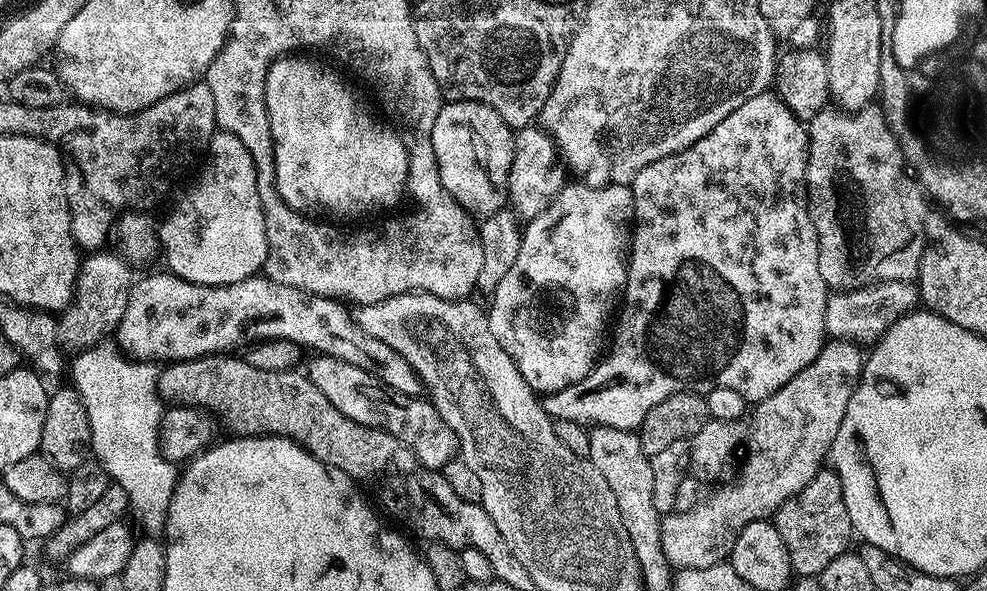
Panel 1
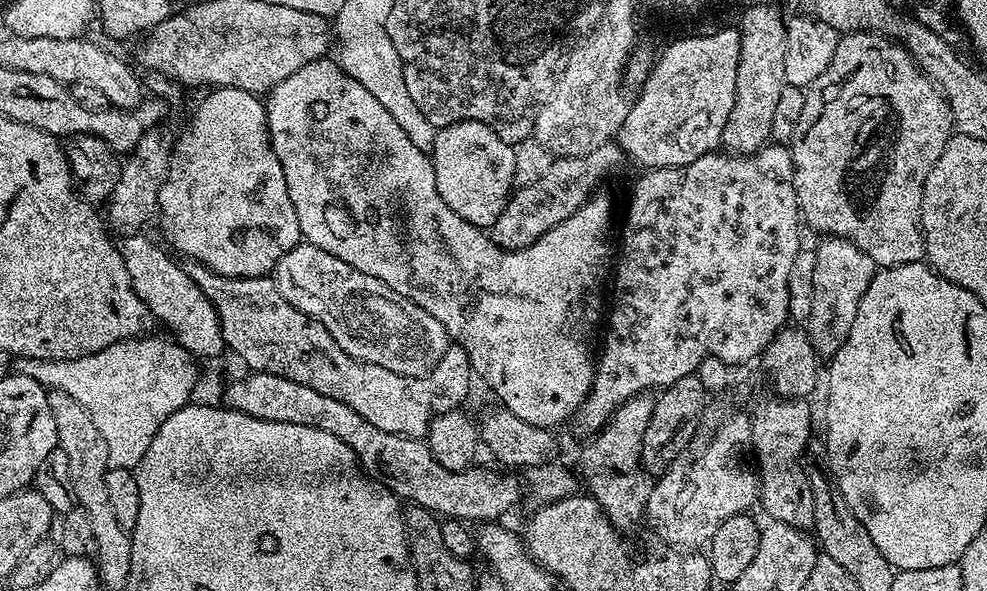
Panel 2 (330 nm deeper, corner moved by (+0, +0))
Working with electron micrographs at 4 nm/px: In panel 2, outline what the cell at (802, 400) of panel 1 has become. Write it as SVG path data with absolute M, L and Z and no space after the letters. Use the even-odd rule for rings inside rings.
M830 236L821 241L814 248L814 302L810 306L806 331L816 355L831 358L840 349L842 342L846 342L846 334L850 334L850 326L854 326L858 306L862 302L862 296L866 294L866 286L870 286L875 278L878 266L874 258L870 258L870 254L858 250L858 246L854 246L849 240Z

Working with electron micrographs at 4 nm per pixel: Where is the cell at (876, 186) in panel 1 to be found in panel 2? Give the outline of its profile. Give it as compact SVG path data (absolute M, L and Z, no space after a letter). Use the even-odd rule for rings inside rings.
M849 32L841 35L837 42L837 49L830 59L830 64L822 74L813 80L812 84L804 88L804 105L802 115L798 118L798 126L794 126L794 134L790 141L792 153L792 181L796 191L796 201L800 203L800 215L803 223L808 224L816 232L824 232L825 237L837 236L842 240L849 240L858 250L870 254L880 268L893 268L895 264L918 264L925 259L924 236L920 232L920 207L924 183L938 158L942 158L942 150L946 150L948 141L954 135L952 111L944 101L944 96L926 78L926 74L914 62L914 58L904 48L903 44L893 42L879 32Z

